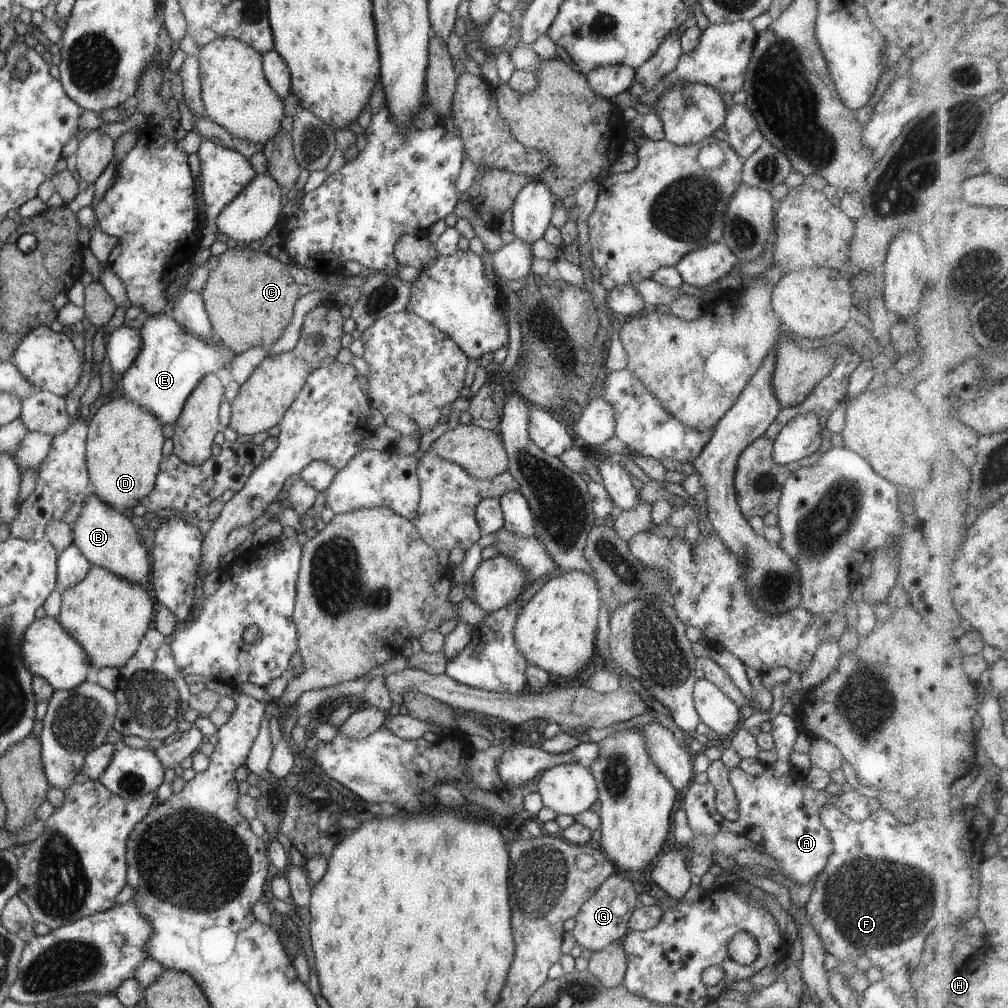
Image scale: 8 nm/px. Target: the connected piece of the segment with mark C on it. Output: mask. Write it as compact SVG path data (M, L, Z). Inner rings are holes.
M237 245L227 248L218 257L217 265L209 270L207 280L199 293L215 339L235 355L243 353L251 346L271 346L291 322L293 306L298 299L297 284L289 274L288 264L281 264L256 246Z

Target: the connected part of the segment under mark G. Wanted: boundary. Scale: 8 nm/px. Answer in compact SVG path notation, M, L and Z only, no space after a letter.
M611 874L603 883L581 904L575 918L575 927L571 934L575 944L591 952L605 948L607 944L620 941L628 931L628 919L638 902L632 882L625 880L621 874Z

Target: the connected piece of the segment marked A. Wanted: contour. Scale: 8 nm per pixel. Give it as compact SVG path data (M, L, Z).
M779 713L769 720L769 724L771 724L769 734L773 740L773 750L777 752L777 760L773 764L765 765L758 776L745 774L737 767L728 770L729 783L737 798L735 820L697 820L697 806L695 806L697 782L693 782L689 788L685 789L685 795L678 808L685 812L687 826L693 832L693 836L697 832L701 836L719 834L719 832L731 832L744 836L751 828L759 827L762 831L760 842L763 846L762 854L770 858L771 867L783 877L784 881L803 886L821 871L827 863L827 858L833 852L827 830L819 822L819 808L829 804L829 806L835 806L850 820L863 821L870 814L867 807L868 798L859 795L853 789L833 796L807 786L804 776L794 772L788 761L788 757L793 752L795 734L799 734L796 730L796 722L789 716Z

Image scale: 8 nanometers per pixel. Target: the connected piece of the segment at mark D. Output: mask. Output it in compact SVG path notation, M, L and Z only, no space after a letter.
M110 396L99 401L86 419L87 439L85 440L85 460L88 483L91 491L105 504L123 513L139 505L139 500L147 496L153 488L155 474L162 458L161 447L164 442L162 425L159 420L143 410L139 404L127 400L125 396Z

